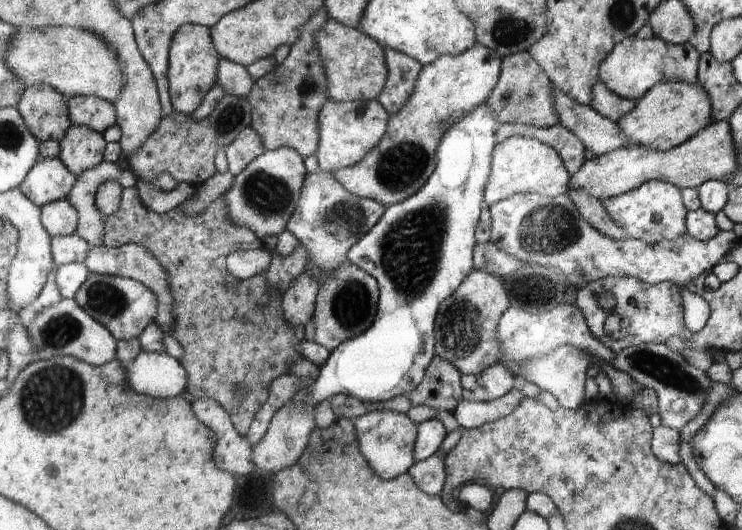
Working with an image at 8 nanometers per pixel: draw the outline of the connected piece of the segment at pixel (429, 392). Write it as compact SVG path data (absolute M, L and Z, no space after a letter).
M436 356L425 371L421 385L408 395L409 402L413 407L425 405L453 413L463 400L461 376L450 362Z

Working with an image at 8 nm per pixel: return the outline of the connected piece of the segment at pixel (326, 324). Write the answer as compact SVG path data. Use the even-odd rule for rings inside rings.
M346 261L320 284L313 311L314 342L324 346L328 351L337 349L346 341L366 333L376 321L379 309L380 286L377 280Z

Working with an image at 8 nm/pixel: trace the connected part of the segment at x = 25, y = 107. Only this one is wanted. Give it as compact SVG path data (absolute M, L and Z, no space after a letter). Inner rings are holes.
M39 83L27 88L19 108L38 139L62 143L74 126L69 100L57 87Z

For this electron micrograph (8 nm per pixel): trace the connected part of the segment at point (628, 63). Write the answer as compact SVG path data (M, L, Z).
M655 35L650 40L640 40L634 36L619 44L603 60L597 79L613 94L620 95L621 98L639 101L655 85L663 81L696 83L700 59L701 53L692 43L674 45Z

